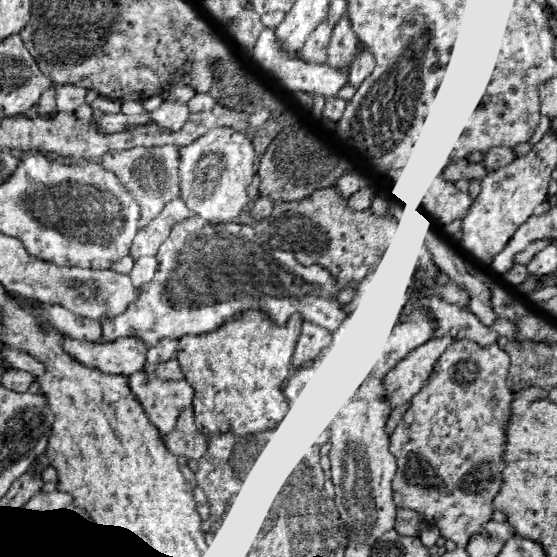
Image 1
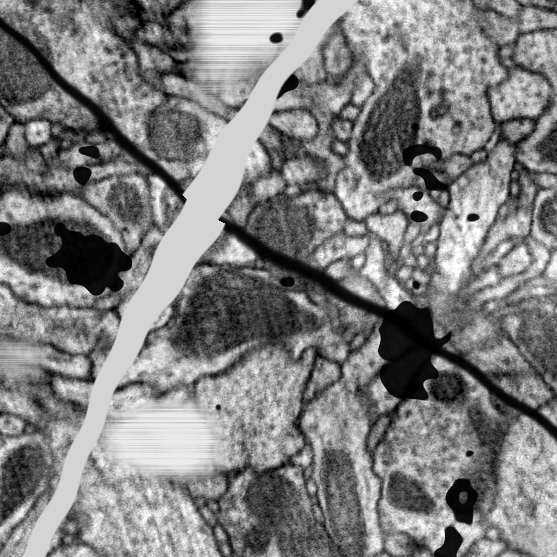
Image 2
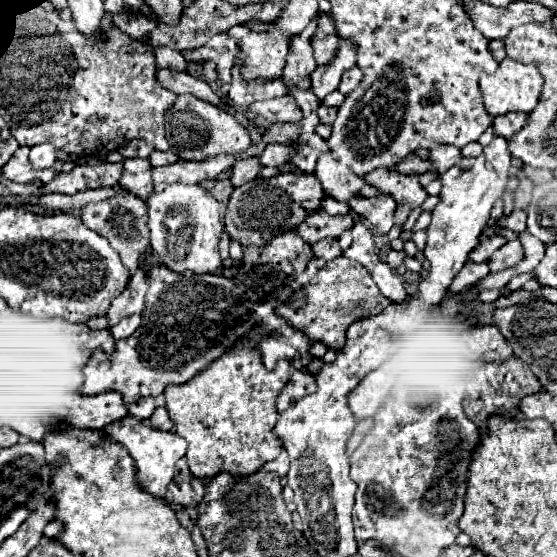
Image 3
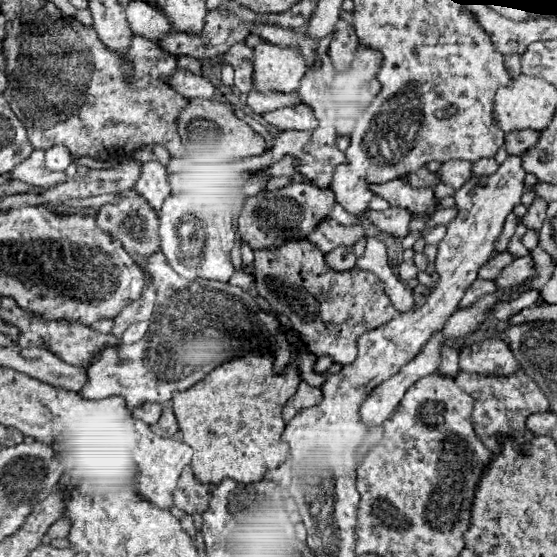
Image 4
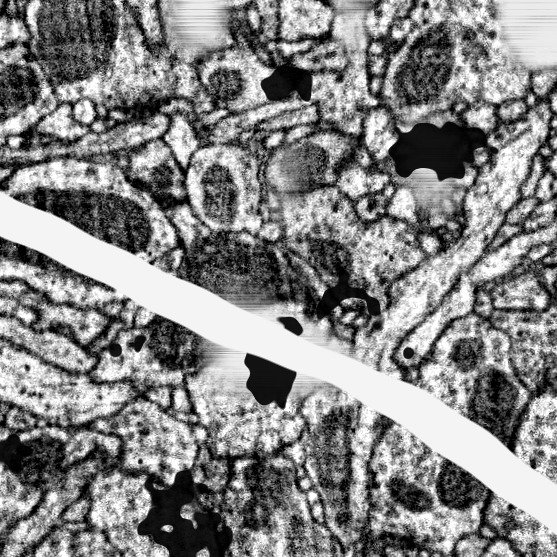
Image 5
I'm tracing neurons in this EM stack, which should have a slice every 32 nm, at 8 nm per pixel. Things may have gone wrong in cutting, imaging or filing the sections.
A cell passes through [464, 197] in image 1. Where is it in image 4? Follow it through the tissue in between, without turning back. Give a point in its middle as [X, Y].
[420, 202]

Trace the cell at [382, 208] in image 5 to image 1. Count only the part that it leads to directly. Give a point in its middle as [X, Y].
[360, 201]

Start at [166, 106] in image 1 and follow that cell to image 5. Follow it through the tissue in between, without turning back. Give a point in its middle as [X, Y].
[181, 137]

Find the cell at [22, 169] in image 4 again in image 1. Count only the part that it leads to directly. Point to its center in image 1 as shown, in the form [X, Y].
[47, 106]

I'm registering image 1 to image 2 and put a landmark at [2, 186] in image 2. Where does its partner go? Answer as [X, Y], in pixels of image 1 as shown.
[25, 147]

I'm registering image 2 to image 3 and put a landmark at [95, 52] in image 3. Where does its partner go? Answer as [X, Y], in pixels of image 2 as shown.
[71, 46]

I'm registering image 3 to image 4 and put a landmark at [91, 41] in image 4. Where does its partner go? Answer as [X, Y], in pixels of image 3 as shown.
[72, 39]

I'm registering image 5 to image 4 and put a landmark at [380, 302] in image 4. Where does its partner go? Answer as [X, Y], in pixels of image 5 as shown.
[408, 250]

